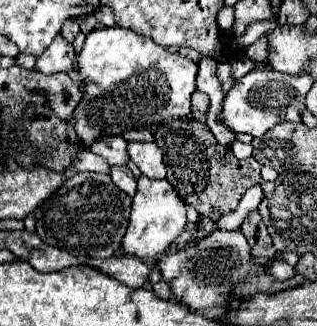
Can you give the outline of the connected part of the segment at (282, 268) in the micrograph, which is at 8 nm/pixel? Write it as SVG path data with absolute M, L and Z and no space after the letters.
M276 261L276 263L270 263L270 273L278 279L278 281L286 281L290 277L296 275L296 269L290 267L286 261Z

